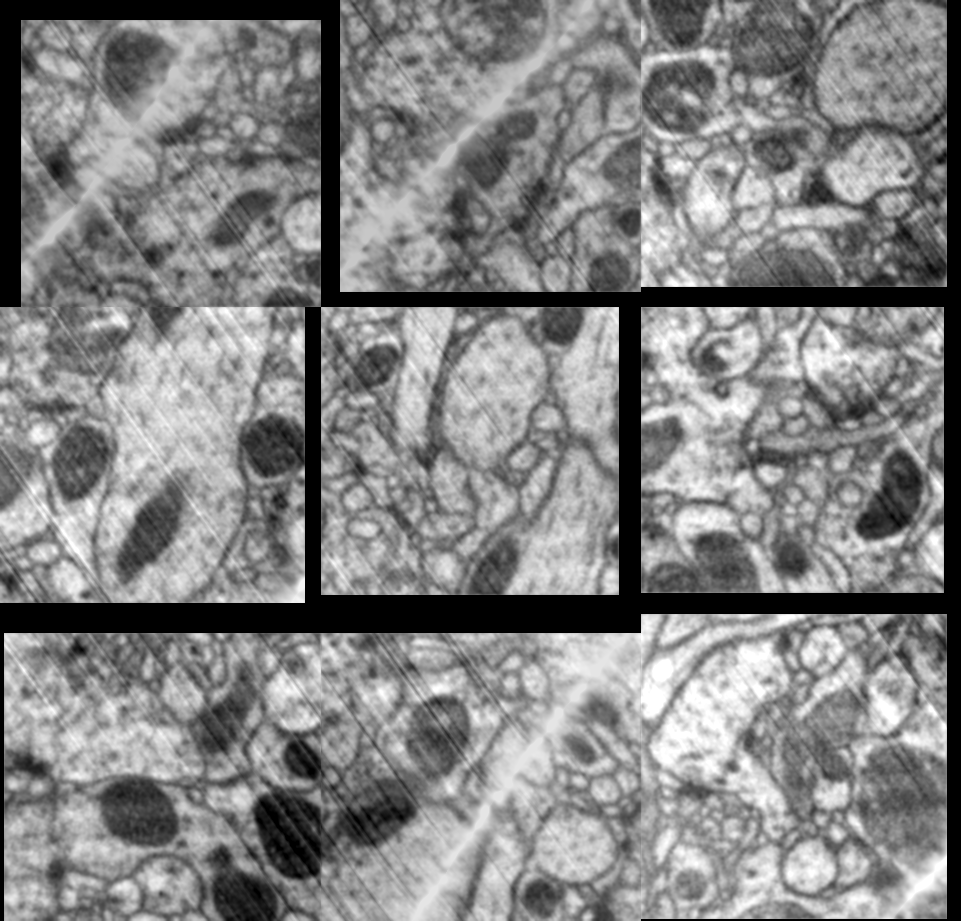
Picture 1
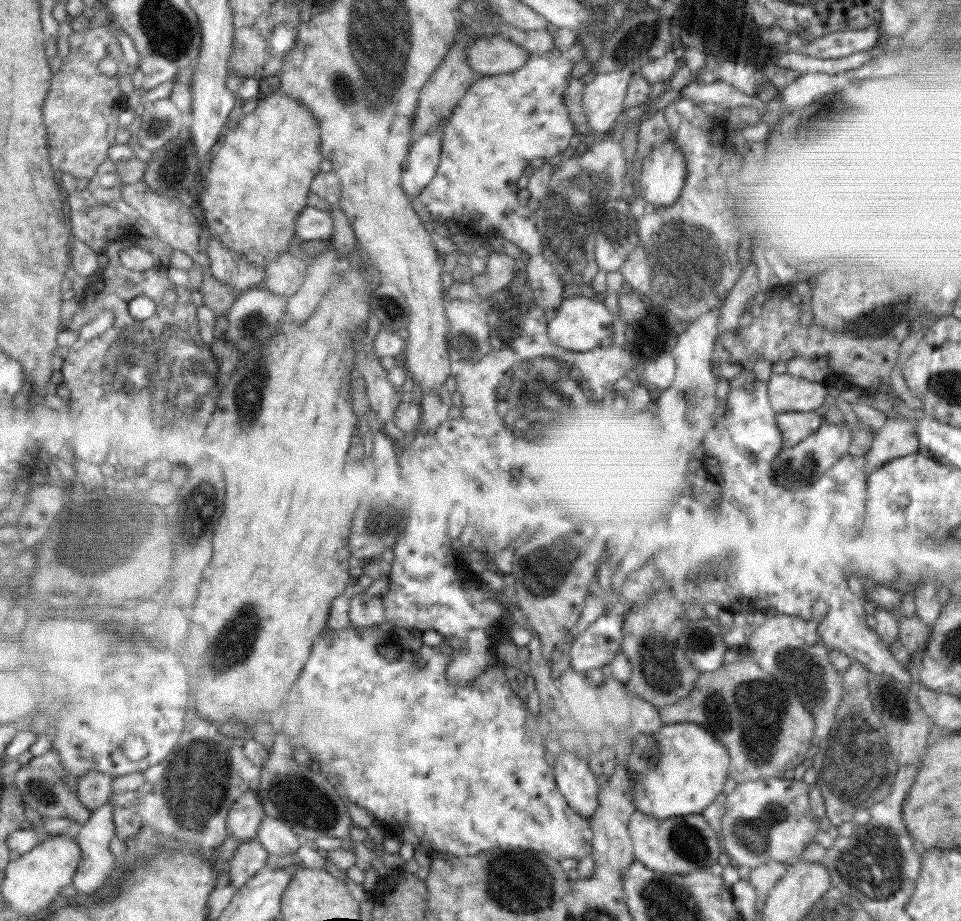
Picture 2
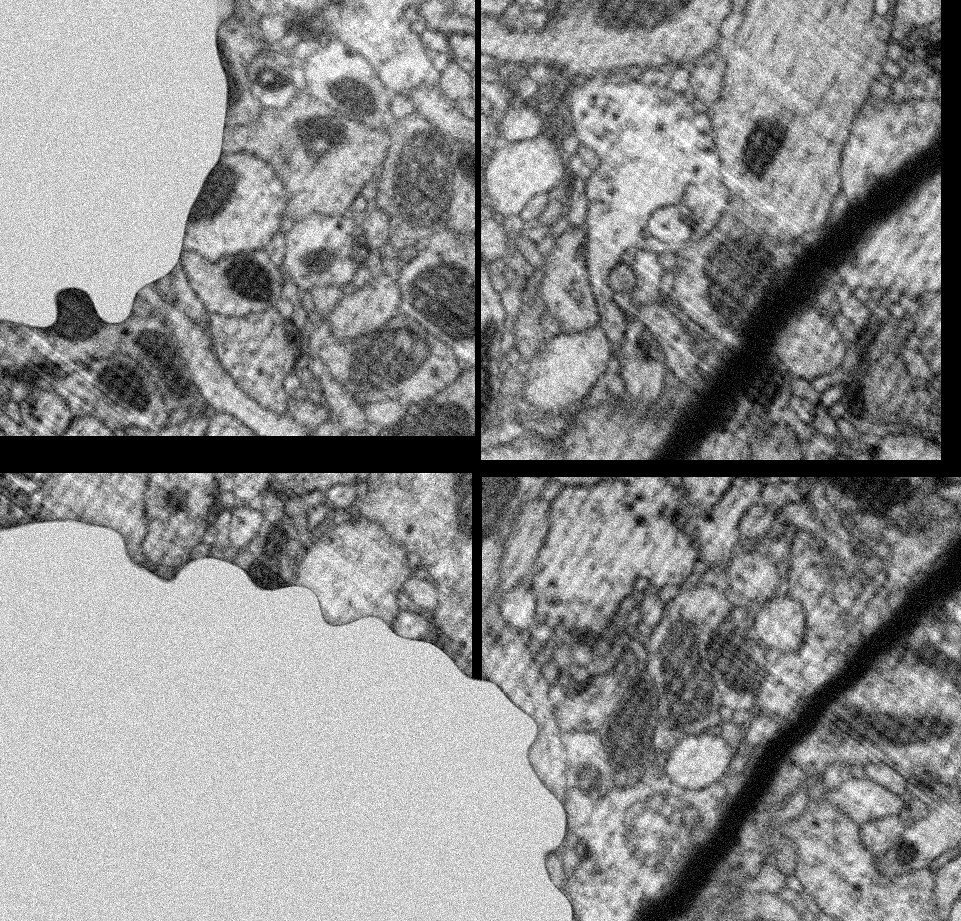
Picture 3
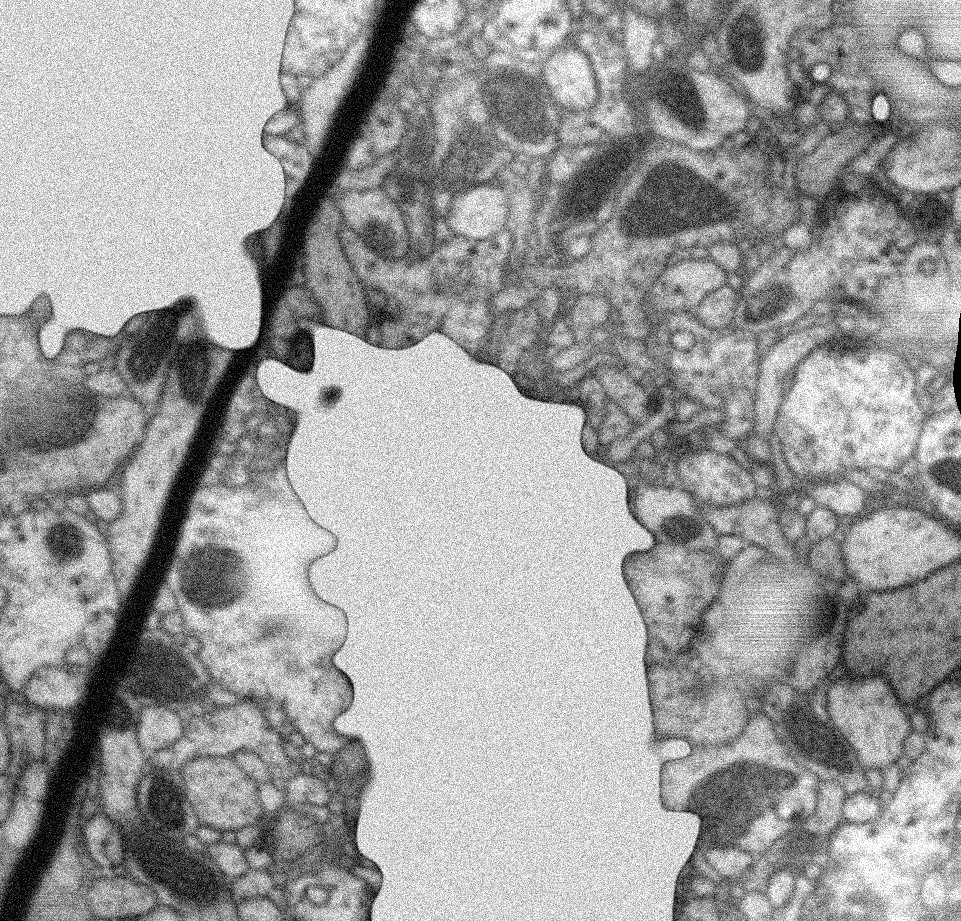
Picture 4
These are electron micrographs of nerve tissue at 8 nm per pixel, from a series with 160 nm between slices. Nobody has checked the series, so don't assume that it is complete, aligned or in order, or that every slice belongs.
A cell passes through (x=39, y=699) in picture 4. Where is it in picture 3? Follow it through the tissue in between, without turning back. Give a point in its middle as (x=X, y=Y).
(x=649, y=268)

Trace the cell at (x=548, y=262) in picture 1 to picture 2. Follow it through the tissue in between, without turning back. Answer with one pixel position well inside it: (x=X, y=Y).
(x=611, y=698)

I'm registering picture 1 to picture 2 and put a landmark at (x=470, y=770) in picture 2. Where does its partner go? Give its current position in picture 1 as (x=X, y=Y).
(x=88, y=704)

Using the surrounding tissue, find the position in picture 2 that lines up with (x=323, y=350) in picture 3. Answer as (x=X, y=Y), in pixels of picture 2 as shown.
(x=764, y=916)

